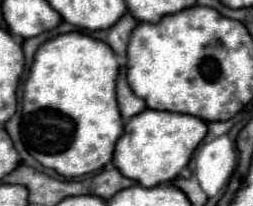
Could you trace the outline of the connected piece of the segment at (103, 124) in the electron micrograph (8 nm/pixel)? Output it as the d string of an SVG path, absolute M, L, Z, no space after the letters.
M82 32L60 34L38 48L22 92L22 140L42 166L76 178L112 162L114 146L124 132L116 104L118 72L112 48Z

